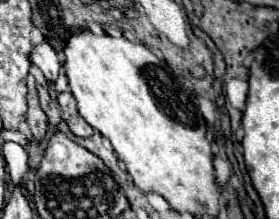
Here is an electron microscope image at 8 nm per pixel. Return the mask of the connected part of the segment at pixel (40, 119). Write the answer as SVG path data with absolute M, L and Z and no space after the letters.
M33 75L27 77L27 87L29 87L29 95L27 95L27 101L29 101L27 123L29 123L29 129L31 129L33 141L39 143L39 141L43 141L49 125L47 125L45 113L43 113L41 107L39 107L39 99L37 99L37 89L35 89L35 79L33 79Z

